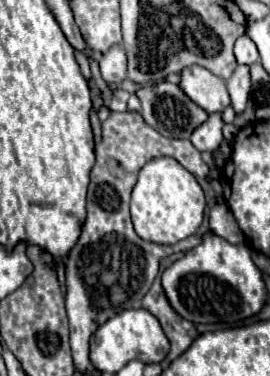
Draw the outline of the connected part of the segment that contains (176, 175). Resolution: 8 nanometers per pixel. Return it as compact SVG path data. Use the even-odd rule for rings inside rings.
M160 156L142 166L130 202L132 224L140 238L156 244L176 244L196 234L198 226L202 224L205 207L206 199L200 184L178 160Z

